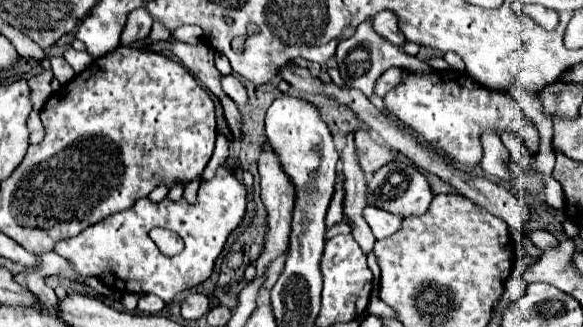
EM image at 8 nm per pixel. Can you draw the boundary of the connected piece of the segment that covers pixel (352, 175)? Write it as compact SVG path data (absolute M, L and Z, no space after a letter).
M348 135L346 145L342 147L342 175L344 175L344 223L350 225L352 237L358 241L360 249L368 255L374 247L374 235L362 217L362 209L366 207L366 179L362 169L358 169L358 161L354 157L354 135Z

